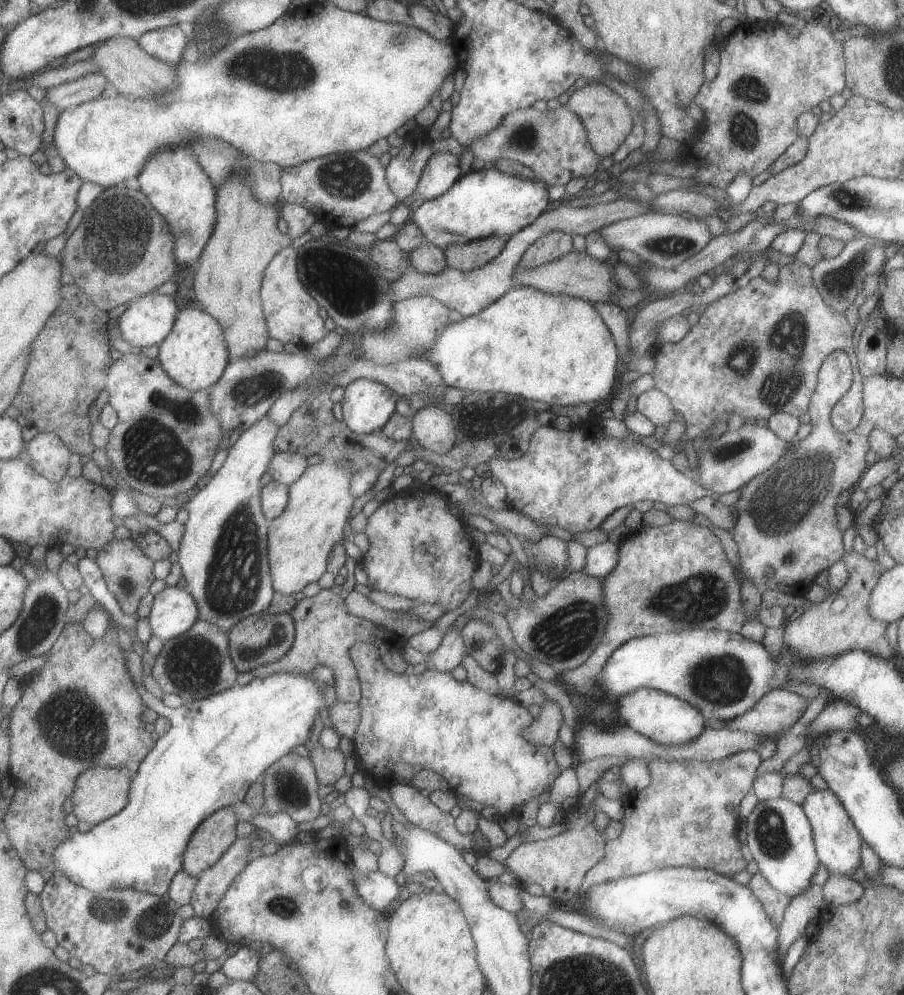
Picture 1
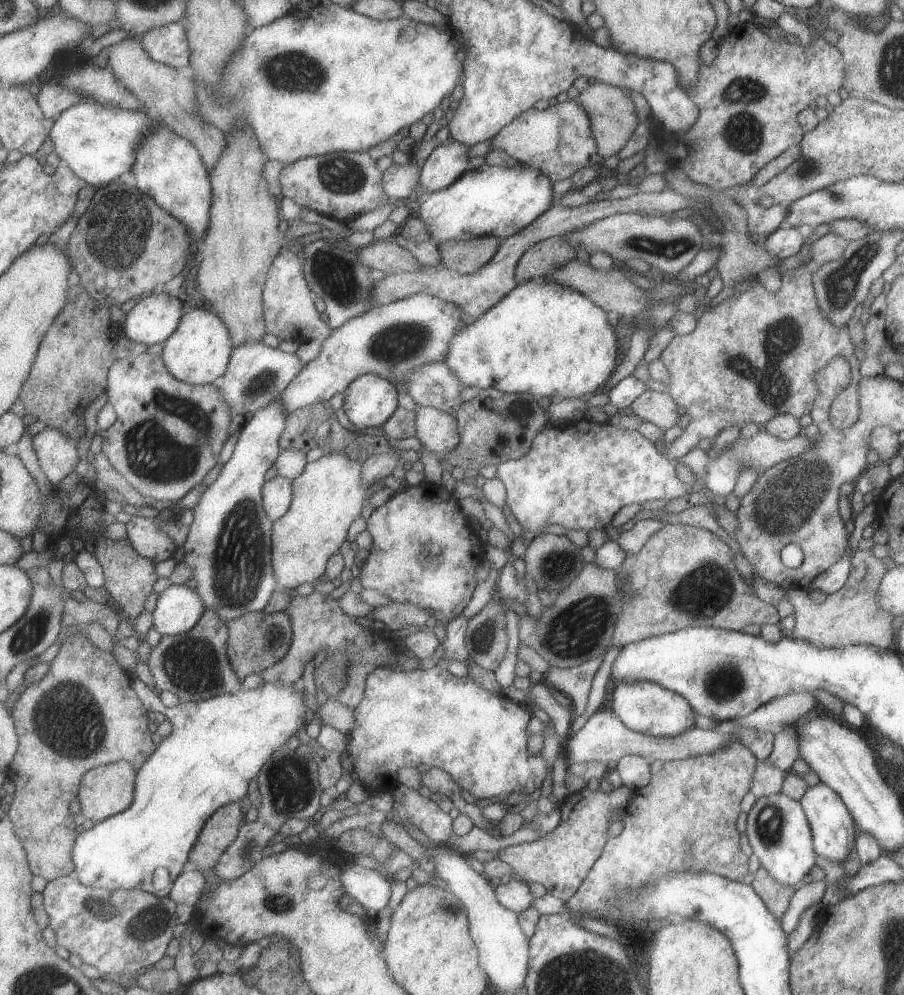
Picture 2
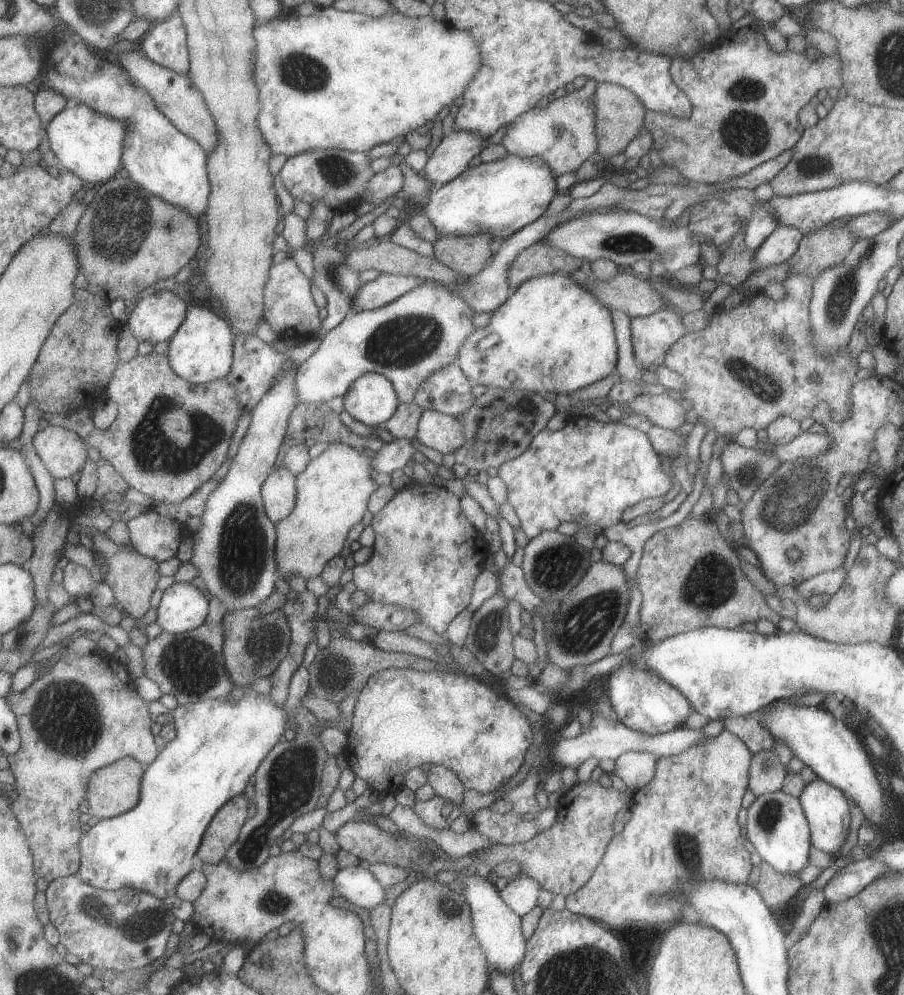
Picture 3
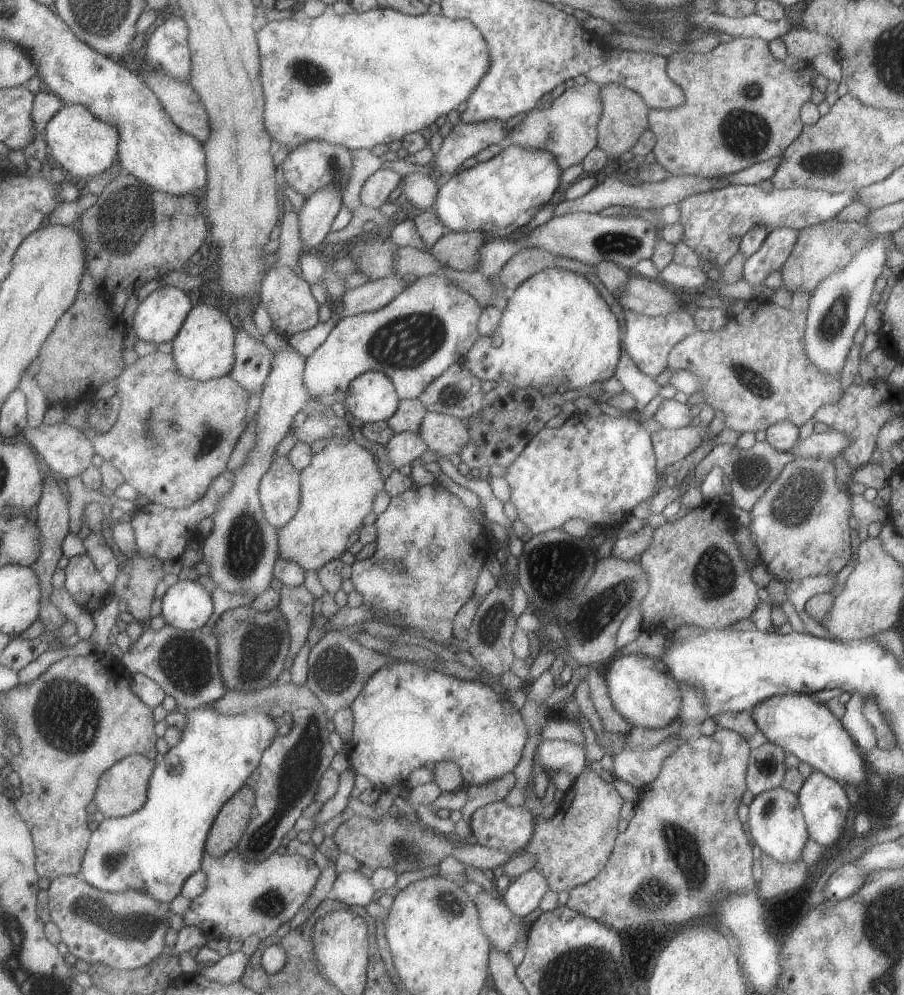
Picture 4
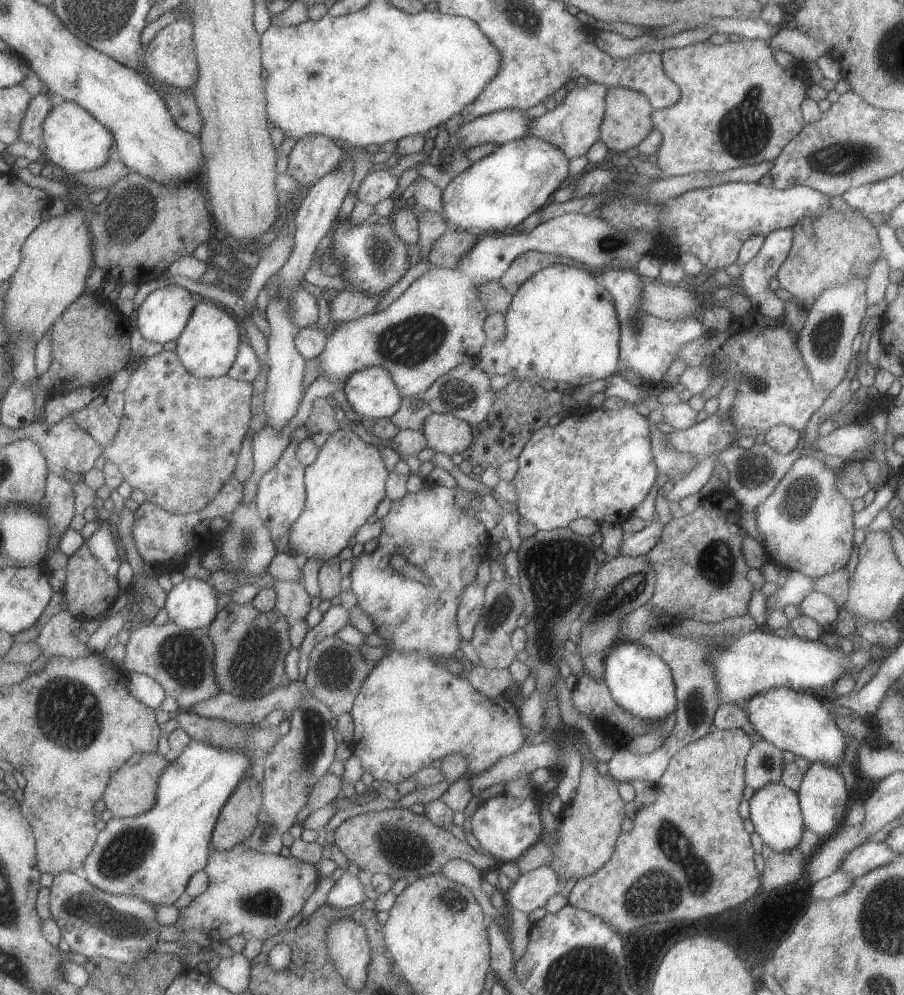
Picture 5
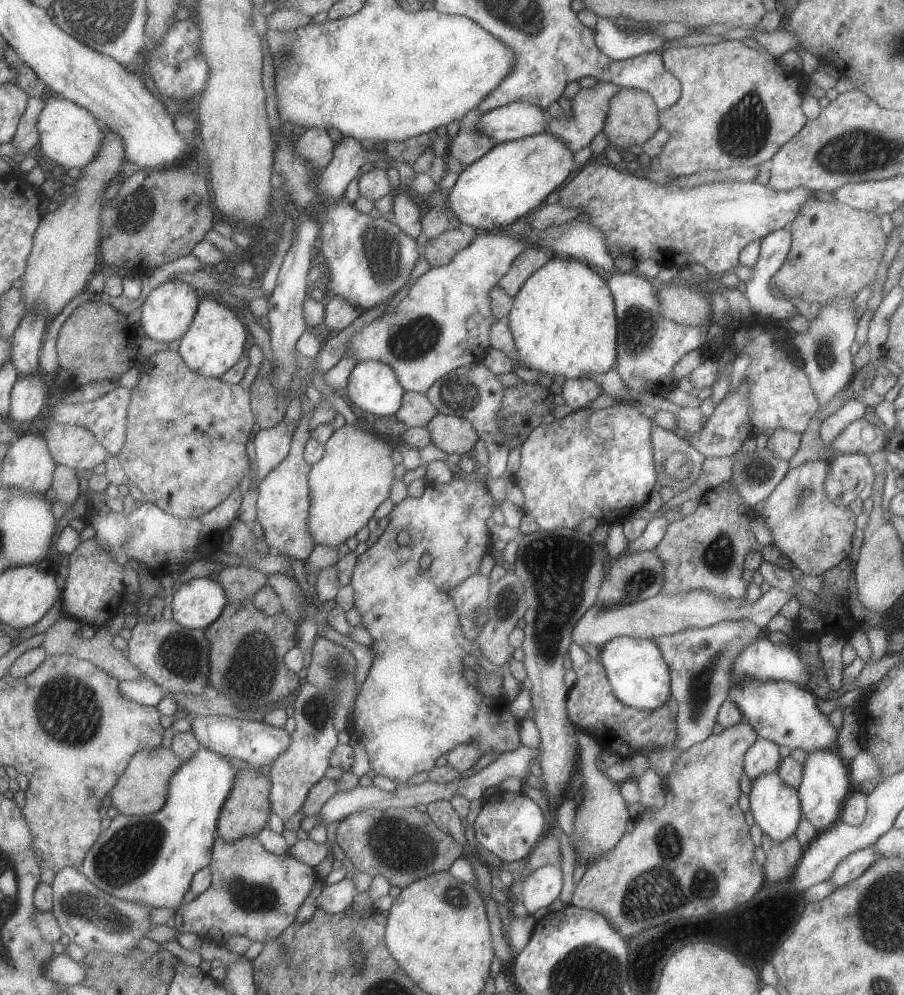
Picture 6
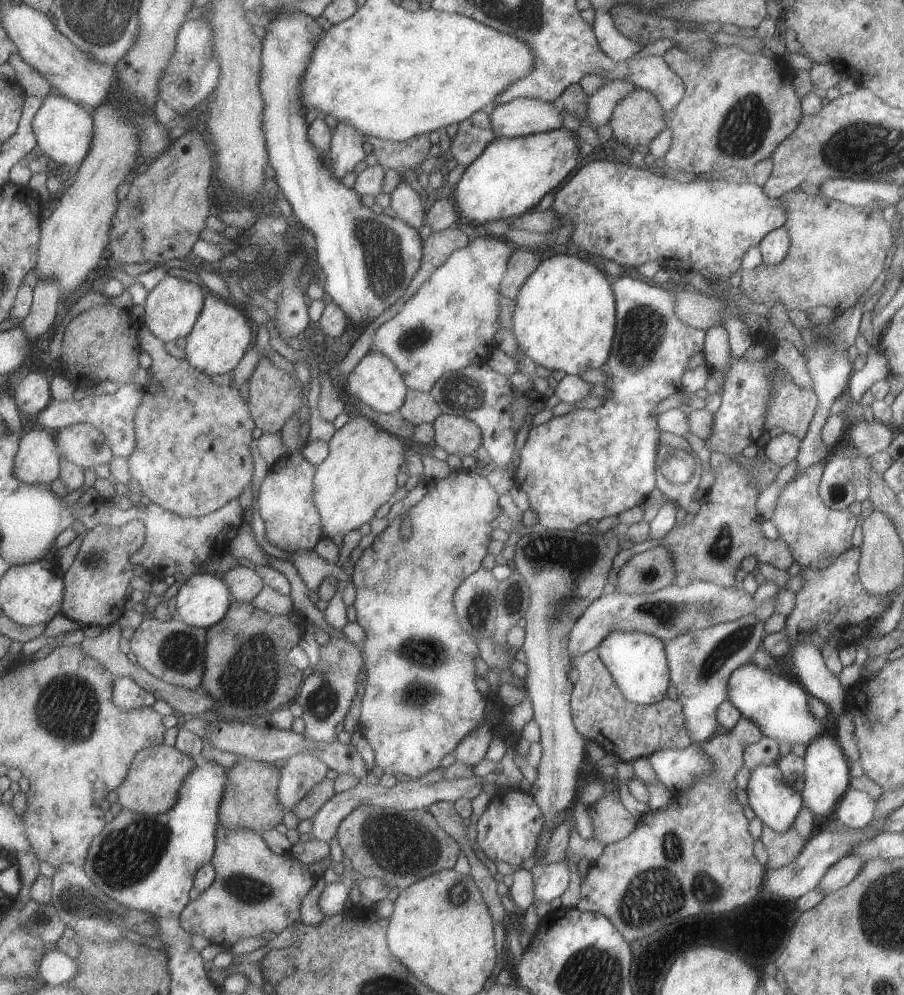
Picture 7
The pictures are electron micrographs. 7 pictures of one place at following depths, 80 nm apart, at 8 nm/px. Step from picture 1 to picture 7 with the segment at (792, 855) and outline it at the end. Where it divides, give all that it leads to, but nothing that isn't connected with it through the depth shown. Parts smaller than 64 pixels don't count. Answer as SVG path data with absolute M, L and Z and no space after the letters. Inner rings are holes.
M776 763L760 764L752 768L744 791L754 816L757 816L763 825L778 833L792 826L795 815L803 807L801 795L786 783Z

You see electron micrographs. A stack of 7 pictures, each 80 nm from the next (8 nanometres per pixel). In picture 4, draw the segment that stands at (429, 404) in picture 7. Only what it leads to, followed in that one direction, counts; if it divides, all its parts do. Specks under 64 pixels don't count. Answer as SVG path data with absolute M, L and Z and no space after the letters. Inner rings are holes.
M418 398L401 399L395 412L386 420L386 423L394 433L405 431L418 434L420 422L426 412L426 406L421 404Z

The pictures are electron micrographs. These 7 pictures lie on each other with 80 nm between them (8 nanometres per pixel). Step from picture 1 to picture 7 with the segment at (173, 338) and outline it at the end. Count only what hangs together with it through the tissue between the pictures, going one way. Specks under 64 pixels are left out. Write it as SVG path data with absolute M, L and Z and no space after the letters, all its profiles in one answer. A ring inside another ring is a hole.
M208 292L204 311L188 336L185 348L187 360L195 368L201 369L209 376L231 372L240 362L241 356L244 356L245 350L249 348L249 344L253 340L253 332L251 332L251 324L247 320L247 316L239 310L239 307L235 308L235 305L227 304L219 297L220 295Z

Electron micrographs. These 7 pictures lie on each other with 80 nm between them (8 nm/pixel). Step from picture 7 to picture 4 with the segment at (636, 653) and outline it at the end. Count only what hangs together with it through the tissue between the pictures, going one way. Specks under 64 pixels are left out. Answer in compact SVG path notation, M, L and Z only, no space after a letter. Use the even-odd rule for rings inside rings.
M625 653L605 663L606 689L615 707L631 727L656 729L677 718L680 711L678 682L664 669L661 659Z

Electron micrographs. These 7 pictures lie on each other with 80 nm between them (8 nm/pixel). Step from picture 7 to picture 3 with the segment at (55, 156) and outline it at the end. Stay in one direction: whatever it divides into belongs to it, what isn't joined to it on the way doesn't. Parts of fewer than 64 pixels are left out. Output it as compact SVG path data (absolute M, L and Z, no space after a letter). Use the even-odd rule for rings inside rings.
M73 103L60 112L48 125L46 136L50 148L67 167L84 181L95 186L109 182L123 168L124 142L128 135L128 121L105 116L89 105Z

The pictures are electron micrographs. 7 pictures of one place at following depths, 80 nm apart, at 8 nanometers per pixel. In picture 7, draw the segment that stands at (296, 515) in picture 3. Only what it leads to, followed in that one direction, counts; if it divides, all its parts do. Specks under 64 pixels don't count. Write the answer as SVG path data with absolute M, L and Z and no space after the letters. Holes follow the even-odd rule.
M363 415L348 418L328 440L329 454L316 465L313 502L317 507L322 534L327 539L343 536L363 523L369 523L377 508L390 498L397 488L397 474L409 444L386 430L380 429Z

